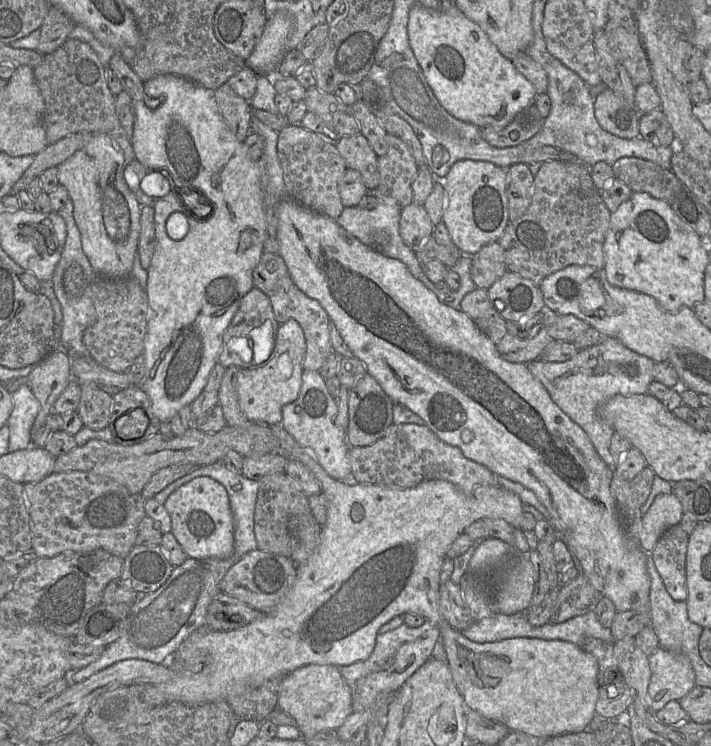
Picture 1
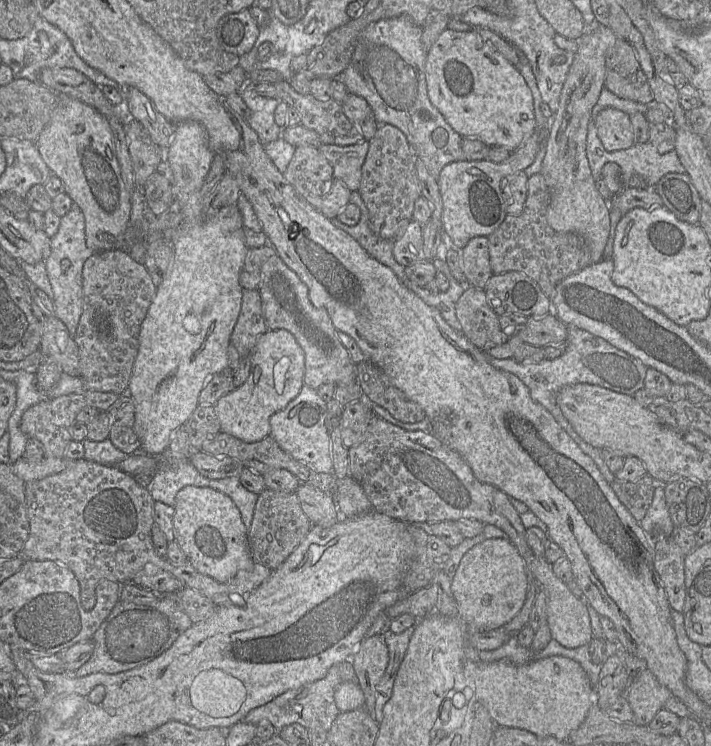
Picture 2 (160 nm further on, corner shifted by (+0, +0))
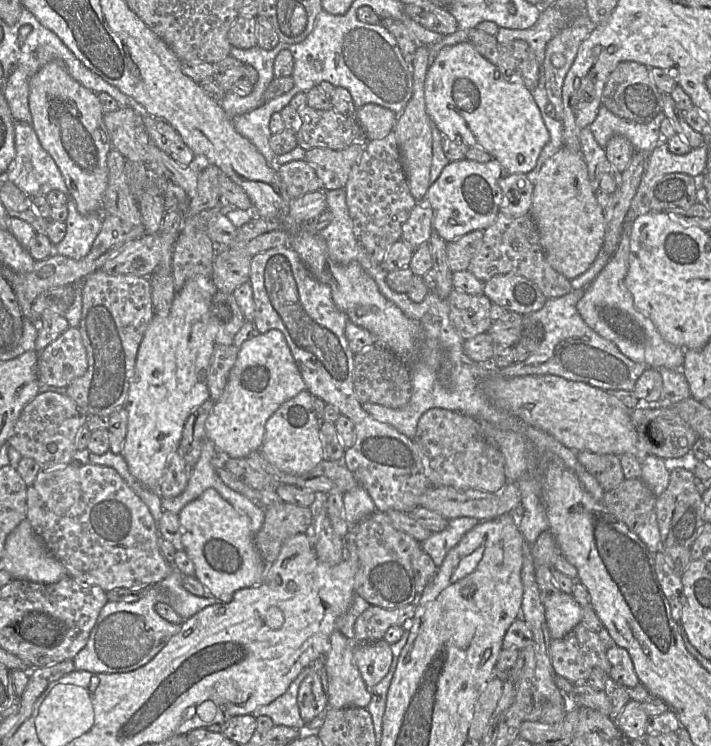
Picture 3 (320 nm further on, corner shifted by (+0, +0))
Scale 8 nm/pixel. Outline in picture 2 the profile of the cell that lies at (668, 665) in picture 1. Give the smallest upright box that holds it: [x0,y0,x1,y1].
[627,669,671,726]

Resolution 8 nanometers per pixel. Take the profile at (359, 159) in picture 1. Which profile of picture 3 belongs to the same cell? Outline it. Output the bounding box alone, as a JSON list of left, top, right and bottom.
[305,140,369,191]

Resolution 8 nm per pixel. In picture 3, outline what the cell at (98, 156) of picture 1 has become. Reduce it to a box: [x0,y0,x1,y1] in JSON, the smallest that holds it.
[28,61,112,215]

